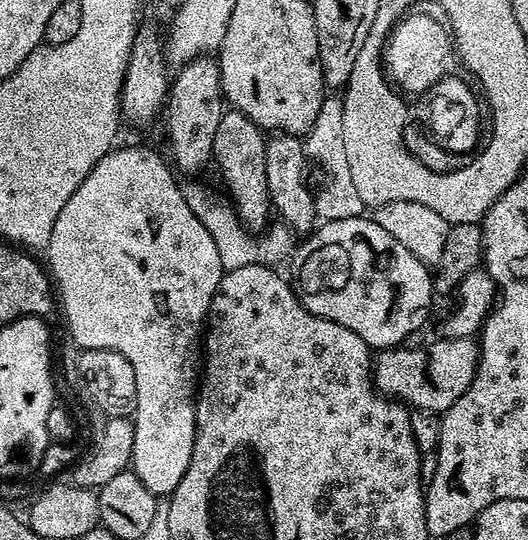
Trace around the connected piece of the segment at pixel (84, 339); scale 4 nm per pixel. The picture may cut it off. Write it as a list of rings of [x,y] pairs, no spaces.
[[[132,145],[129,149],[120,148],[113,148],[112,152],[107,153],[97,163],[94,171],[90,171],[90,175],[82,179],[78,191],[70,195],[70,203],[66,203],[58,219],[54,219],[54,231],[50,231],[50,243],[46,250],[49,265],[47,268],[58,290],[59,304],[60,301],[64,304],[64,313],[68,316],[68,333],[72,336],[73,343],[80,345],[81,350],[109,349],[118,351],[118,355],[126,355],[126,359],[130,359],[130,367],[134,367],[134,380],[138,383],[138,399],[134,414],[134,451],[130,469],[138,475],[138,479],[142,479],[142,483],[146,483],[151,493],[171,495],[178,487],[178,483],[182,483],[182,475],[186,475],[186,467],[190,467],[190,455],[194,451],[198,370],[202,365],[200,344],[202,334],[206,329],[208,308],[226,271],[218,255],[218,246],[214,243],[214,239],[210,239],[210,231],[202,227],[198,215],[194,215],[192,201],[184,198],[184,193],[180,190],[179,183],[176,182],[177,174],[170,168],[169,162],[165,158],[164,162],[154,150],[143,149],[140,145]]]

